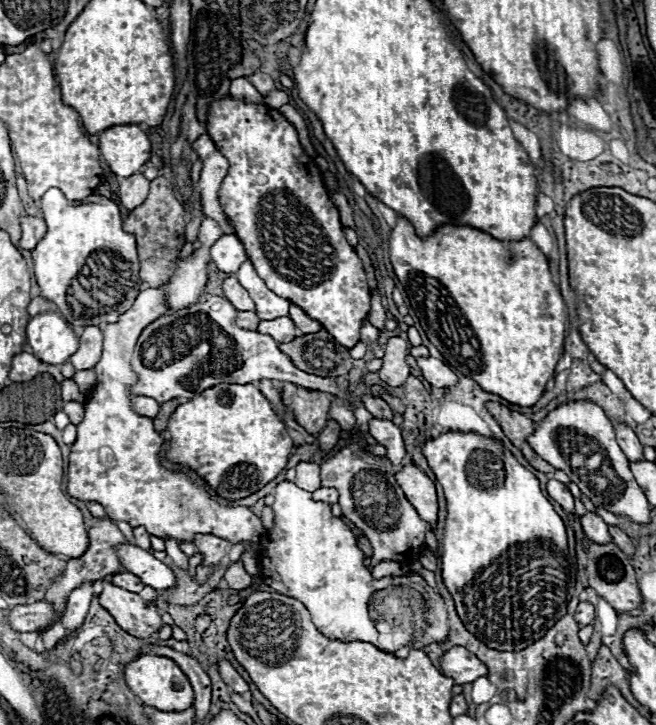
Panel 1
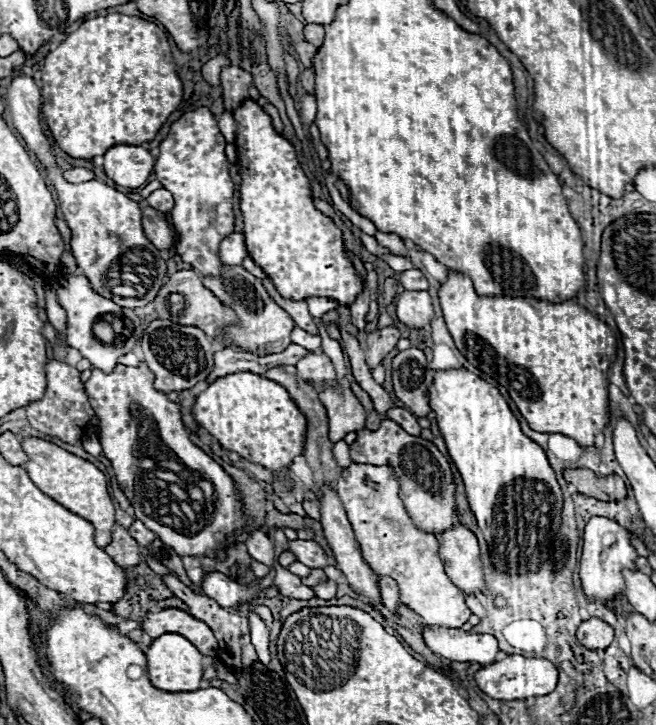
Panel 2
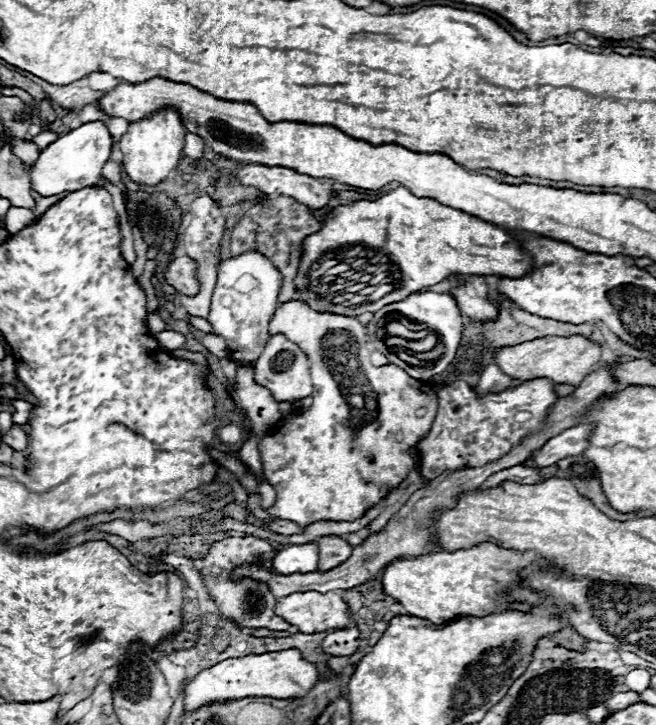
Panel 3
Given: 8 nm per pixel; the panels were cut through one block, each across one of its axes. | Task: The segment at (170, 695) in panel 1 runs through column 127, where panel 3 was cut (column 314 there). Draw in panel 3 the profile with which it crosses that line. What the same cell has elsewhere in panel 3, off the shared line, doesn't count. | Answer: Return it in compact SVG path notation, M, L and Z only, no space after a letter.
M296 648L266 652L266 654L248 654L244 658L224 660L194 676L186 686L186 706L198 708L212 700L246 698L246 696L272 696L272 698L304 696L314 686L316 680L318 680L318 668L306 662Z

